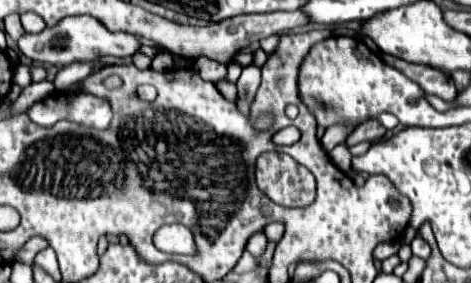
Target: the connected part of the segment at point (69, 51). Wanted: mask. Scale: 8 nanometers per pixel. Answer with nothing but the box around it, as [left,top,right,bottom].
[19,16,141,66]

